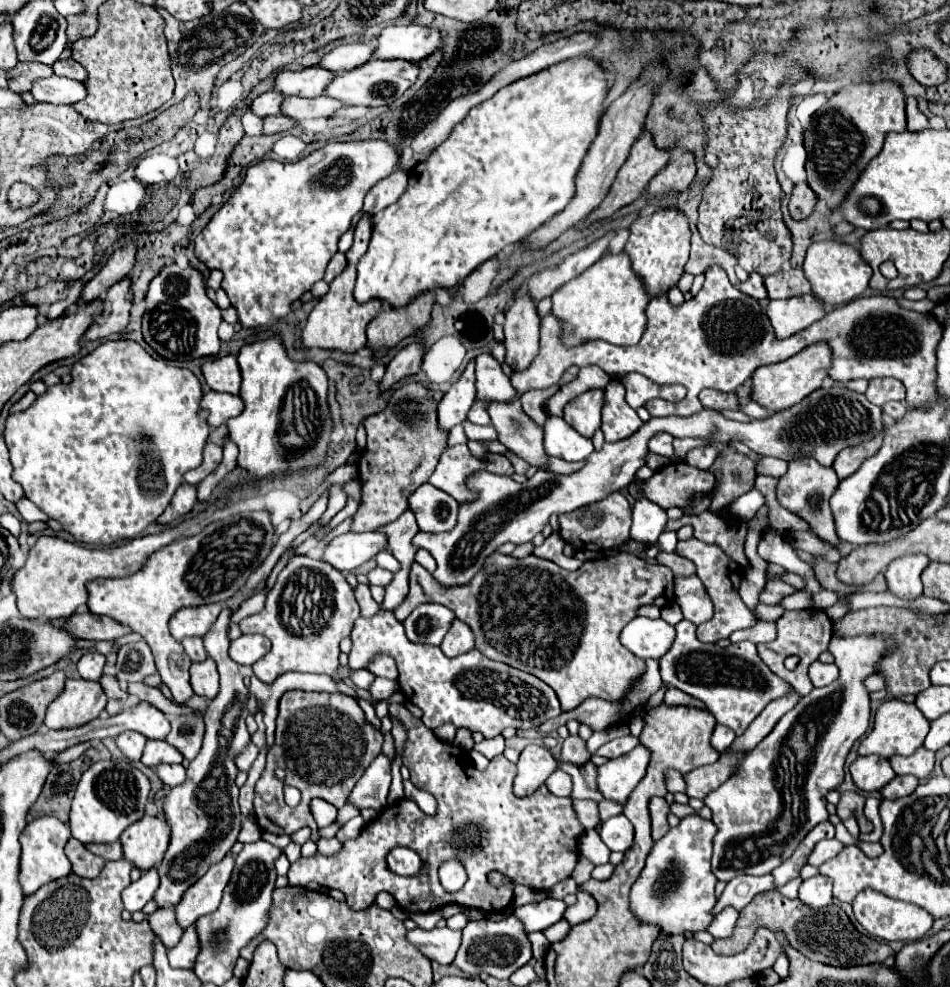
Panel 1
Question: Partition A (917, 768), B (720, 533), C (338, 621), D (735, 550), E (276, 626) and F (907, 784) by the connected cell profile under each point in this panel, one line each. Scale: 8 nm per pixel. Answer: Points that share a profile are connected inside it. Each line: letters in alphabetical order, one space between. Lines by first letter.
A
B D
C E
F

